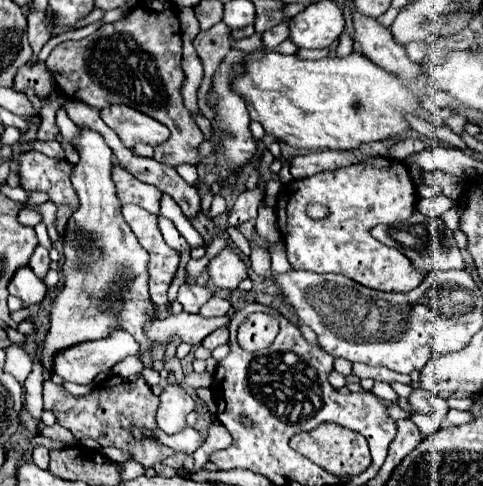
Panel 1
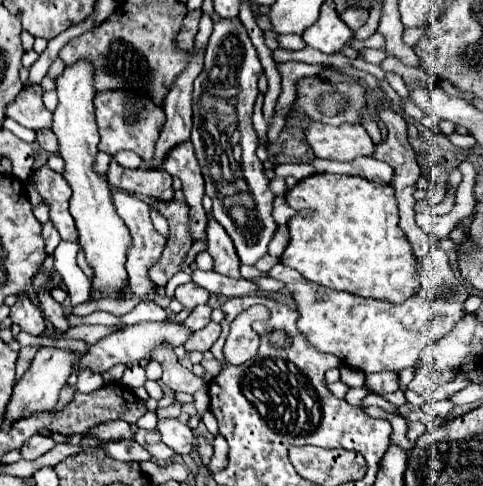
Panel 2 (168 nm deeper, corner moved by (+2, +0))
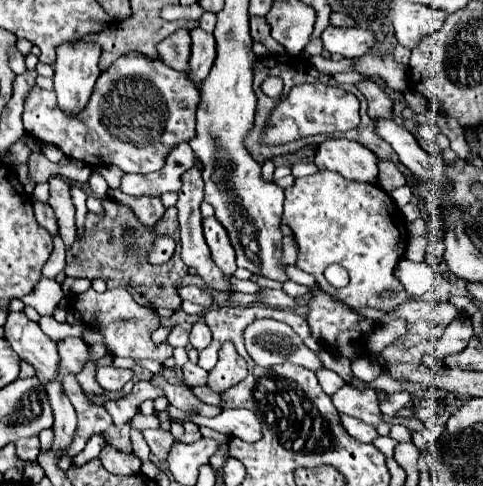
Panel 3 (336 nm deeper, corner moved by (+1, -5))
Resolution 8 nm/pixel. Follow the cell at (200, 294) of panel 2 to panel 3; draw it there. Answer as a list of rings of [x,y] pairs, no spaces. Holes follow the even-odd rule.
[[[183,285],[179,287],[179,295],[183,301],[191,301],[191,303],[199,303],[203,307],[211,307],[213,305],[213,295],[203,289],[203,287],[197,287],[197,285]]]

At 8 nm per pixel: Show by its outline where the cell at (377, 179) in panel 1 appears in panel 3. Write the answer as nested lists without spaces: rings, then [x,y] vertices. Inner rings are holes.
[[[319,171],[311,177],[295,179],[295,185],[285,189],[285,211],[283,211],[281,221],[293,231],[293,237],[299,245],[297,267],[311,273],[323,291],[339,297],[349,307],[375,307],[375,309],[381,309],[387,313],[387,311],[397,309],[397,305],[401,305],[403,301],[409,299],[407,291],[393,275],[393,269],[399,263],[399,259],[403,257],[407,239],[409,239],[407,229],[405,229],[405,219],[403,219],[401,211],[395,207],[395,203],[391,201],[391,197],[377,185],[343,181],[343,177],[339,177],[339,173],[333,173],[333,171]],[[331,263],[339,263],[349,271],[347,287],[335,289],[325,279],[323,271]],[[385,291],[393,291],[395,295],[383,299]]]

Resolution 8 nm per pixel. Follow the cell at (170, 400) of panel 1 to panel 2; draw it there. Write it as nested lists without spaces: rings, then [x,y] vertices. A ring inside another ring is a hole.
[[[176,418],[158,420],[158,432],[162,434],[164,444],[168,444],[176,454],[190,454],[196,446],[196,438],[192,430]]]

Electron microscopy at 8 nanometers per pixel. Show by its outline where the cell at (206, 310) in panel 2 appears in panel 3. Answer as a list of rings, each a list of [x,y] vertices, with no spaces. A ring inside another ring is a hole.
[[[179,323],[175,325],[169,335],[167,335],[167,343],[171,347],[187,347],[189,343],[189,331],[191,331],[191,323]]]

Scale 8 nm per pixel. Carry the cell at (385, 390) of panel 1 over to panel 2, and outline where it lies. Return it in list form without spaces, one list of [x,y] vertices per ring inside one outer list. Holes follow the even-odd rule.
[[[370,392],[370,394],[362,400],[362,406],[380,406],[380,408],[386,410],[388,414],[396,414],[396,412],[398,412],[398,406],[396,406],[396,404],[388,402],[384,396],[380,396],[380,394],[376,394],[376,392]]]

